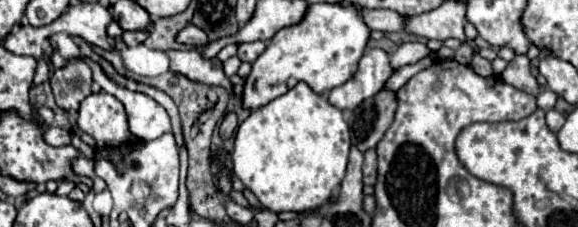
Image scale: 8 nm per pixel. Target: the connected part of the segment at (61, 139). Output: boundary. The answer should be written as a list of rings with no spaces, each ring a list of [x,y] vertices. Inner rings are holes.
[[[47,125],[45,127],[45,141],[53,147],[61,147],[61,145],[71,145],[71,131],[65,129],[57,129]]]

